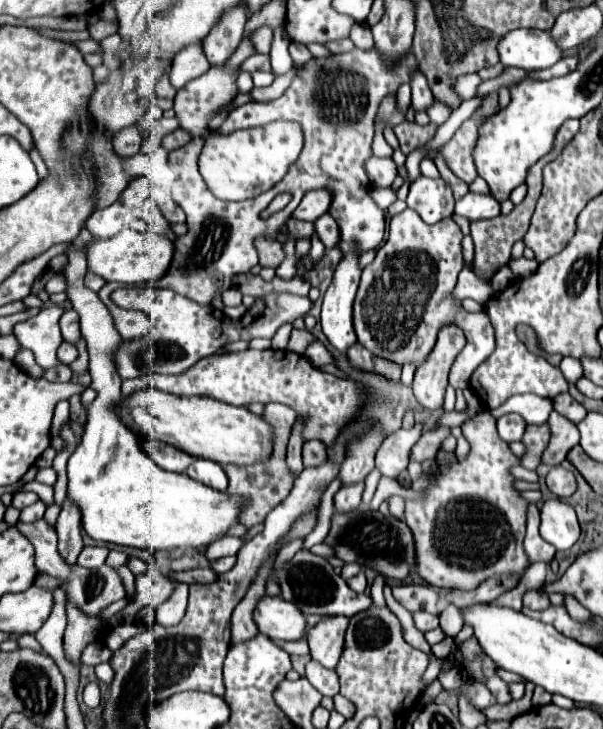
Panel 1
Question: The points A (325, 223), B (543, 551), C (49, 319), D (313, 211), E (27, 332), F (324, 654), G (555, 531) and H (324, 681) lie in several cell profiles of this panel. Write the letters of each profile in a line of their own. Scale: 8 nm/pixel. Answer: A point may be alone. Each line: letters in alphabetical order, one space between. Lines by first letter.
A
B
C E
D
F
G
H

